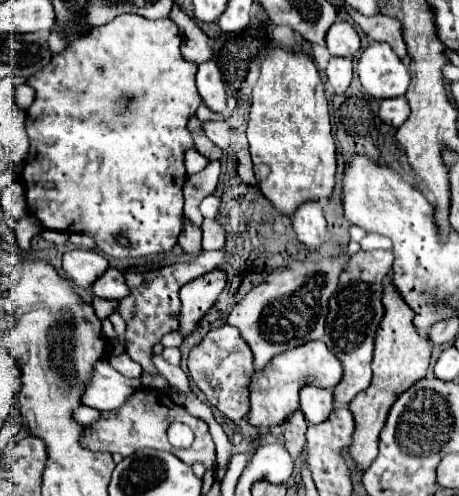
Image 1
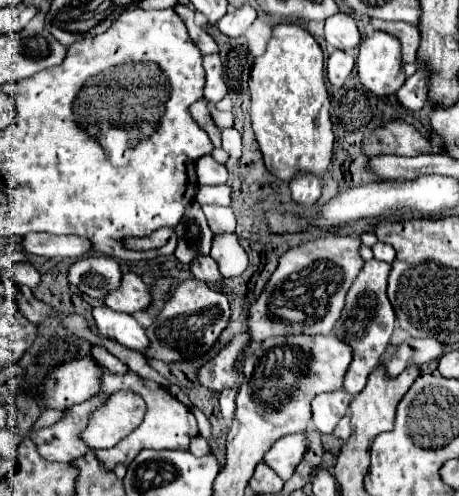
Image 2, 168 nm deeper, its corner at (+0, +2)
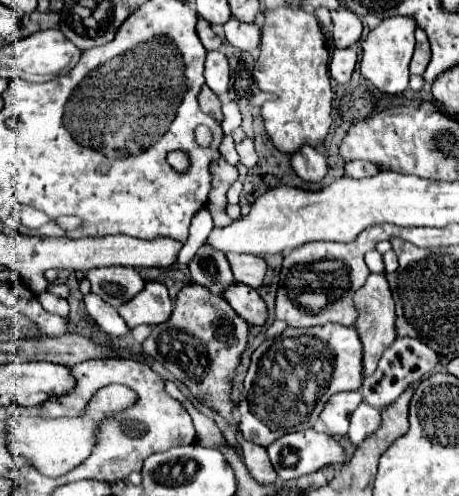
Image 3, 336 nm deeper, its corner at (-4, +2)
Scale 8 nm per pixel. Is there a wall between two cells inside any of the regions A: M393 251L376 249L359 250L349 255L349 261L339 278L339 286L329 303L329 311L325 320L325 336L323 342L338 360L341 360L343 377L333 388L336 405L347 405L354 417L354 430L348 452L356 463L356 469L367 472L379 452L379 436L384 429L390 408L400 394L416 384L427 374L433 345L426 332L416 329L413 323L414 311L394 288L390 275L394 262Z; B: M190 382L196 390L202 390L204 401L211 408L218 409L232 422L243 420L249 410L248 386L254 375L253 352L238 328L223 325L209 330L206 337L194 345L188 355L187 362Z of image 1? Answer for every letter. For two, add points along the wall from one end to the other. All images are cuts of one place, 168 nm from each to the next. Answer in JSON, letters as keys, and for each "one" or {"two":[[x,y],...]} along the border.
{"A":{"two":[[389,280],[383,285],[381,301],[384,312],[375,333],[370,381],[348,405]]},"B":"one"}

